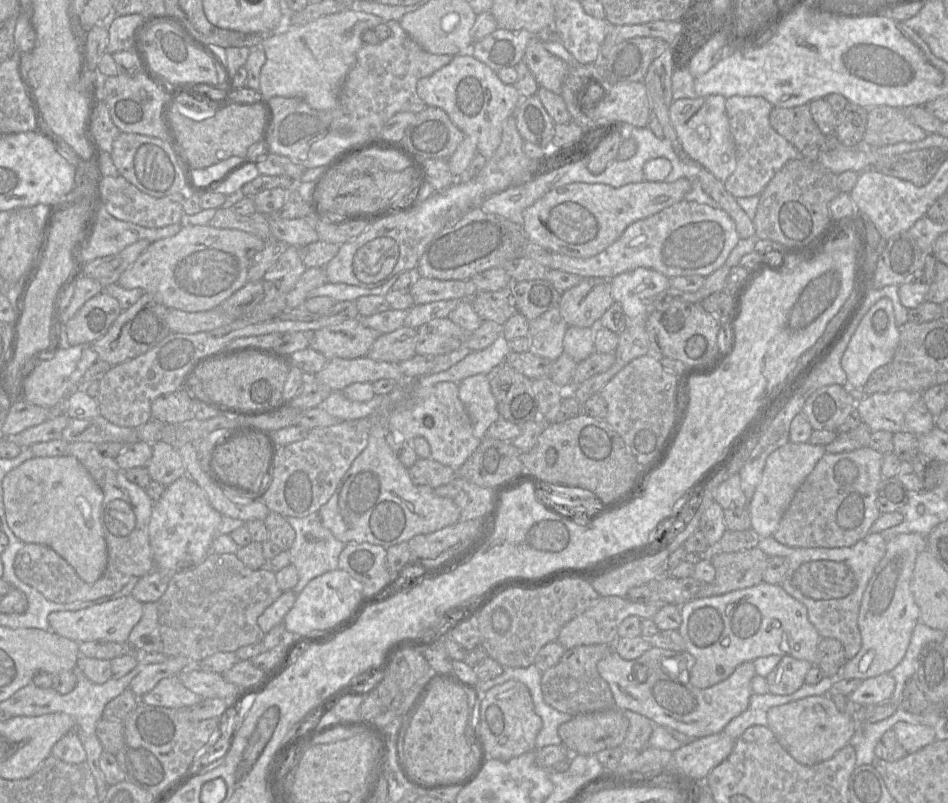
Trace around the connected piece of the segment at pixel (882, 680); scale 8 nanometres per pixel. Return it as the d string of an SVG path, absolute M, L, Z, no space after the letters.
M890 673L863 680L848 696L857 706L878 705L888 701L894 691L895 680Z

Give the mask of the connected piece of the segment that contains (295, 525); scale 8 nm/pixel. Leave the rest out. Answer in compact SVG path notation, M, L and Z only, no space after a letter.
M312 513L305 517L285 517L287 522L295 531L295 539L288 550L290 563L298 571L298 582L291 590L299 594L312 579L338 569L338 557L345 544L337 540L331 531L321 522L318 513Z

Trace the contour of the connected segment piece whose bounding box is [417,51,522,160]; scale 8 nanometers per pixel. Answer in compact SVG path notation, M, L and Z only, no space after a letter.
M469 51L455 55L450 63L417 82L417 93L427 106L444 110L451 121L475 139L477 152L487 160L501 142L505 120L515 113L521 99L514 85L503 83L496 71L477 60Z

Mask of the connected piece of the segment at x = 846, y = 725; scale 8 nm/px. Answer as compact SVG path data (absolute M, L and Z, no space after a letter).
M814 695L769 708L767 726L798 763L814 765L830 759L850 742L857 721L853 716L840 712L829 695Z

